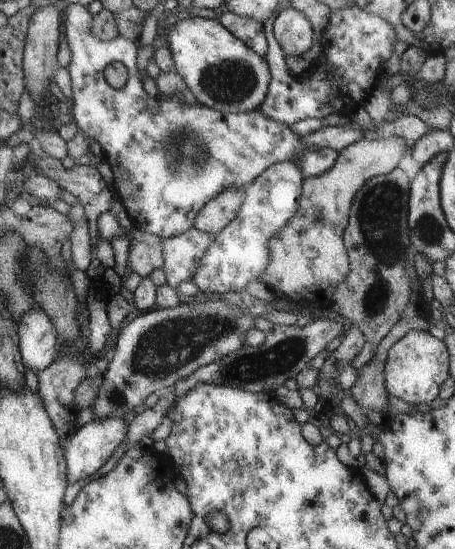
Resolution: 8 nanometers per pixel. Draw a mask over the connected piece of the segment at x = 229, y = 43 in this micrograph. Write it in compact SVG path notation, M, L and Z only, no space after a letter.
M189 17L169 31L169 49L176 71L198 103L220 113L239 114L256 110L265 101L271 81L267 59L255 53L219 21Z

